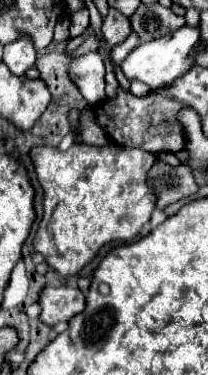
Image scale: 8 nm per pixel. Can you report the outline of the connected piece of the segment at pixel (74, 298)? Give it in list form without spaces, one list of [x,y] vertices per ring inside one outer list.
[[[46,286],[40,292],[38,304],[42,306],[40,322],[56,326],[58,322],[68,322],[72,316],[80,314],[86,306],[86,298],[78,288],[70,286]]]

